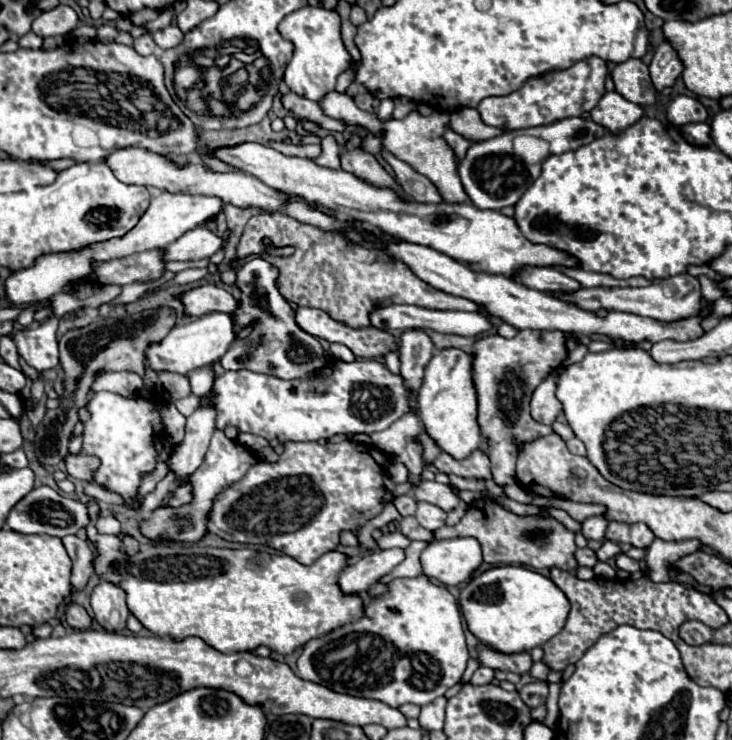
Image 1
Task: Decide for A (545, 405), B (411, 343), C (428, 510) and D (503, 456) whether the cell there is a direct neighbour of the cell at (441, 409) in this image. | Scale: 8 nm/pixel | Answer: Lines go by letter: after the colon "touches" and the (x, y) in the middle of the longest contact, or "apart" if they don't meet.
A: apart
B: touches (423, 375)
C: apart
D: touches (476, 396)

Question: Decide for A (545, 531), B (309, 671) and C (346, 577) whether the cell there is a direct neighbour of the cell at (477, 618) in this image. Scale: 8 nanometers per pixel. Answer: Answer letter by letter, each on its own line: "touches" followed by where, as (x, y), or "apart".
A: touches (516, 564)
B: touches (458, 602)
C: apart

